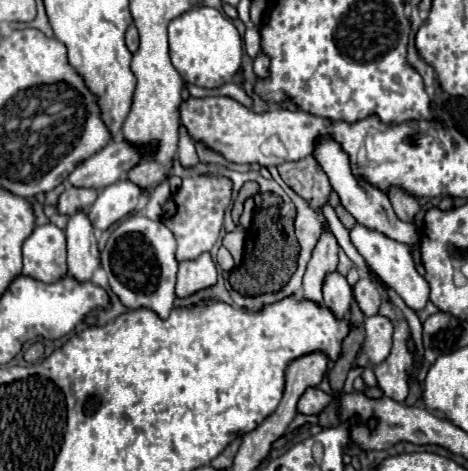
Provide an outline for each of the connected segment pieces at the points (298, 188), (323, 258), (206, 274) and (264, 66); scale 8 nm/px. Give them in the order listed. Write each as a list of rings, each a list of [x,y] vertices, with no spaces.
[[[306,156],[304,160],[296,162],[284,162],[278,166],[278,172],[282,180],[302,198],[310,200],[312,208],[320,210],[320,206],[326,202],[332,186],[318,166],[318,162],[312,156]]]
[[[322,234],[320,242],[314,248],[312,260],[308,262],[306,274],[304,274],[304,300],[316,300],[316,304],[324,302],[324,296],[320,296],[320,288],[324,286],[324,276],[328,272],[336,272],[338,264],[338,242],[332,234]]]
[[[202,254],[196,260],[182,262],[178,270],[176,282],[176,296],[188,298],[202,288],[210,288],[216,284],[216,264],[212,262],[210,254]]]
[[[260,52],[260,54],[254,58],[254,72],[256,72],[260,78],[268,78],[268,56],[264,56],[264,52]]]

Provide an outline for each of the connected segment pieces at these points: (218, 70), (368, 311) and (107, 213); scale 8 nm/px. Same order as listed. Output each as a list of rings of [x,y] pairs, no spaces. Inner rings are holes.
[[[194,8],[174,18],[168,26],[170,58],[186,84],[200,88],[218,88],[234,78],[242,64],[242,38],[236,26],[214,8]]]
[[[362,278],[362,280],[358,280],[358,284],[354,286],[354,298],[356,298],[360,310],[362,310],[366,316],[374,316],[374,314],[378,312],[382,294],[380,294],[378,286],[376,286],[370,278]]]
[[[126,178],[106,186],[88,210],[88,218],[92,220],[92,226],[96,230],[108,230],[114,222],[126,218],[138,204],[140,194],[142,190]]]

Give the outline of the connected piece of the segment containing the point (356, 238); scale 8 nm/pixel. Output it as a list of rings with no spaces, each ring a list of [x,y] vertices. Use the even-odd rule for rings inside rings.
[[[356,224],[356,228],[350,230],[350,240],[356,246],[356,250],[364,256],[366,264],[382,278],[382,282],[386,282],[406,302],[408,308],[412,308],[414,312],[424,310],[424,306],[428,302],[428,296],[430,296],[430,288],[428,288],[428,282],[414,270],[412,246],[390,240],[380,232],[370,232],[368,228],[364,228],[360,224]]]

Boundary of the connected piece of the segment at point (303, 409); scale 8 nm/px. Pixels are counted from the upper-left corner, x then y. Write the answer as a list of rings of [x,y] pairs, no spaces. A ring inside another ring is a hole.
[[[316,386],[316,388],[308,388],[308,392],[304,392],[304,396],[300,396],[300,404],[296,408],[304,416],[310,416],[310,414],[318,416],[332,402],[334,402],[334,396],[324,392],[320,386]]]

